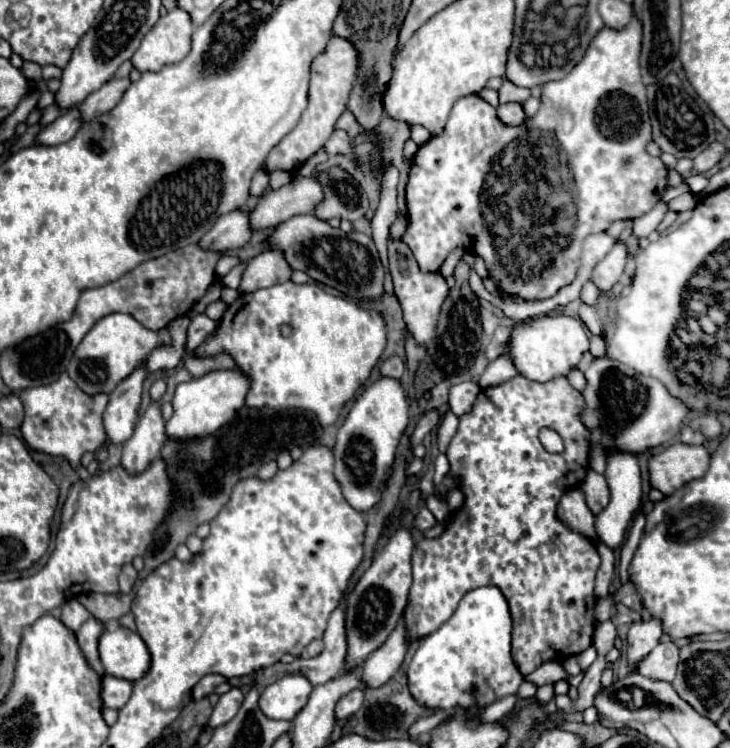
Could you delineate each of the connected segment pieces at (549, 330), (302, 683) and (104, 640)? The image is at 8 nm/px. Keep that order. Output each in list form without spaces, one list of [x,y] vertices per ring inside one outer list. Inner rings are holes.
[[[542,316],[526,322],[518,322],[510,334],[510,352],[518,372],[536,382],[548,382],[558,376],[568,376],[572,368],[580,364],[580,358],[590,348],[586,326],[570,316]]]
[[[288,674],[262,692],[258,706],[272,720],[294,720],[306,706],[310,692],[312,686],[304,676]]]
[[[122,626],[114,632],[102,632],[98,652],[100,660],[104,660],[106,674],[130,682],[144,676],[150,666],[150,654],[144,640],[136,632]]]

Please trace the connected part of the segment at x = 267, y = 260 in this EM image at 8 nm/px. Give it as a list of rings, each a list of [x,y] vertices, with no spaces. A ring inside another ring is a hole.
[[[266,248],[264,252],[260,252],[258,256],[254,256],[248,262],[248,266],[242,274],[242,284],[238,290],[240,292],[254,292],[260,288],[288,282],[292,272],[294,270],[290,268],[282,250]]]

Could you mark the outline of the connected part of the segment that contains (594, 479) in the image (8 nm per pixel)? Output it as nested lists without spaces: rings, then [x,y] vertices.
[[[590,470],[584,484],[582,484],[582,490],[586,494],[586,504],[594,514],[600,514],[608,506],[610,488],[608,488],[608,482],[602,474]]]

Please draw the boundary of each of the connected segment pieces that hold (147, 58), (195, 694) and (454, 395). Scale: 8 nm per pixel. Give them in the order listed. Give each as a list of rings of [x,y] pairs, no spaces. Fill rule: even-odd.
[[[174,8],[162,16],[154,28],[144,36],[142,44],[132,56],[138,72],[158,72],[164,64],[174,64],[190,52],[190,36],[194,26],[188,12]]]
[[[216,674],[204,676],[204,678],[196,684],[196,688],[192,690],[192,700],[202,700],[204,696],[210,696],[210,694],[214,692],[214,688],[216,688],[218,684],[222,684],[222,682],[226,682],[224,676],[216,676]]]
[[[472,382],[454,384],[448,392],[450,410],[456,416],[462,416],[464,412],[468,412],[468,408],[472,408],[472,400],[476,400],[478,394],[480,394],[480,388],[476,388],[476,384],[472,384]]]

